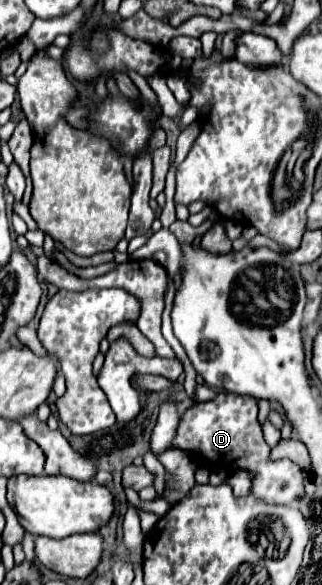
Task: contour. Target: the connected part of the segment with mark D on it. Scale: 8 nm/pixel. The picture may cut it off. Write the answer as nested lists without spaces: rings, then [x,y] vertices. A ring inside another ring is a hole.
[[[220,391],[212,401],[192,403],[180,419],[174,445],[192,453],[198,463],[208,469],[218,469],[220,465],[226,471],[242,469],[252,473],[250,493],[266,505],[292,507],[292,499],[300,499],[306,495],[304,471],[288,459],[270,459],[270,447],[262,437],[262,429],[258,423],[258,405],[254,397]]]

